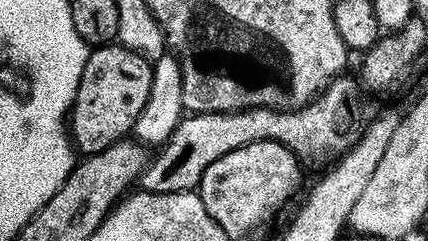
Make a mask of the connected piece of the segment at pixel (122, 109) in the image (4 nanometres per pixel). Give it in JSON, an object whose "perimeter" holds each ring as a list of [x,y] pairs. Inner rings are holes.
{"perimeter":[[[117,42],[91,50],[68,116],[68,134],[83,156],[95,155],[113,143],[121,143],[133,132],[144,105],[148,105],[153,76],[151,60]]]}

